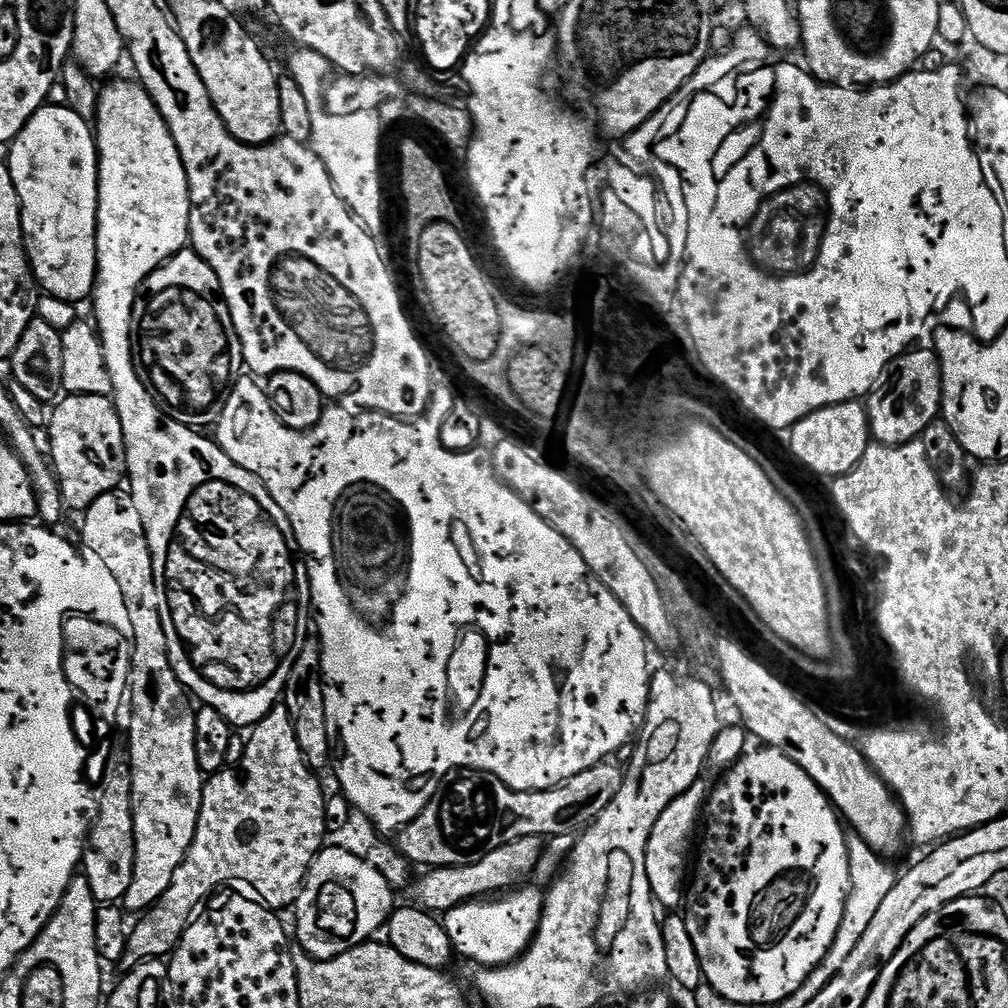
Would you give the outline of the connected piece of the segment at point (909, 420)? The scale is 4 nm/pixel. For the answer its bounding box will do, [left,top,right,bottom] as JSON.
[866,351,943,444]

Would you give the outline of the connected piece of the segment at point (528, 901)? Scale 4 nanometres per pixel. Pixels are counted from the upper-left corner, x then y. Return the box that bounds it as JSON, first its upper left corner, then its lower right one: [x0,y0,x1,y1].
[442,886,545,967]

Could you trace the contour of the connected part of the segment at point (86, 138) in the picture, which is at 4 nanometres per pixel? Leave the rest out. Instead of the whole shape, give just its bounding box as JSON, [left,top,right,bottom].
[6,103,100,302]

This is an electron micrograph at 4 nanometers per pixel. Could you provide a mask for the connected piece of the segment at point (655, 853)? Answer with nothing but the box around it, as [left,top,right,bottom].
[646,782,709,909]

